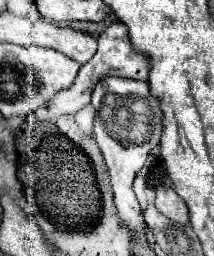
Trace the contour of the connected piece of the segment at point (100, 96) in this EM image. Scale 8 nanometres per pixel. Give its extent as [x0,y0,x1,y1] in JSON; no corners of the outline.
[91,77,163,237]

